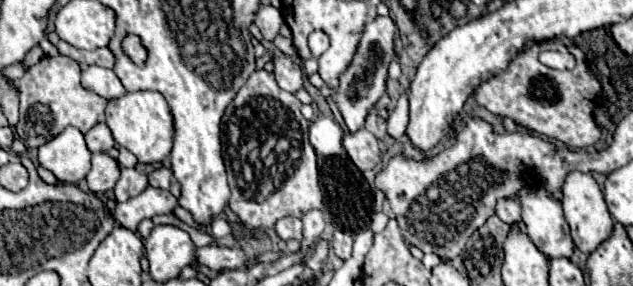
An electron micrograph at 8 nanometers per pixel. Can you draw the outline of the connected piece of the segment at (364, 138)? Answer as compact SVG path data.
M358 130L356 134L346 134L344 136L344 148L350 156L350 160L360 168L360 170L372 170L380 162L380 148L378 140L374 134L368 130Z

